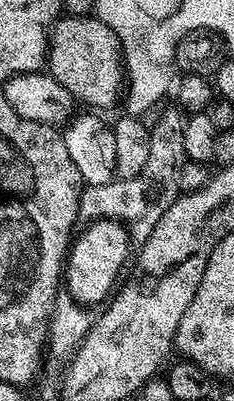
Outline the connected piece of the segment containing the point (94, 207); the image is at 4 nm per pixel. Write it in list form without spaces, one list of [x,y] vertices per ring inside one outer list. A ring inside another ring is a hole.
[[[145,166],[140,176],[114,178],[103,186],[86,185],[80,196],[78,221],[89,224],[99,220],[112,220],[129,228],[132,224],[150,224],[154,227],[177,199],[180,190],[181,188],[173,188],[173,176],[169,176],[169,172]],[[117,192],[121,192],[121,196],[117,196]]]

